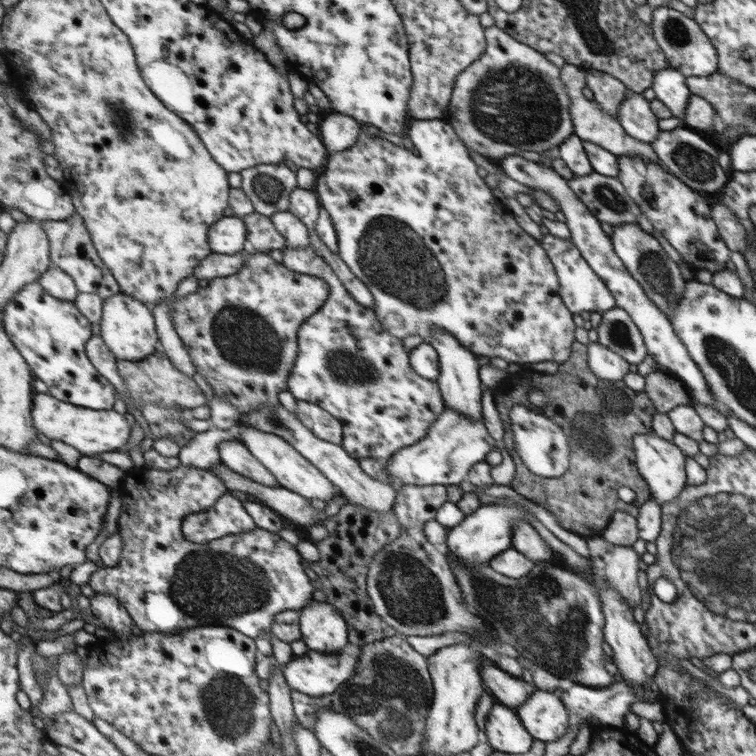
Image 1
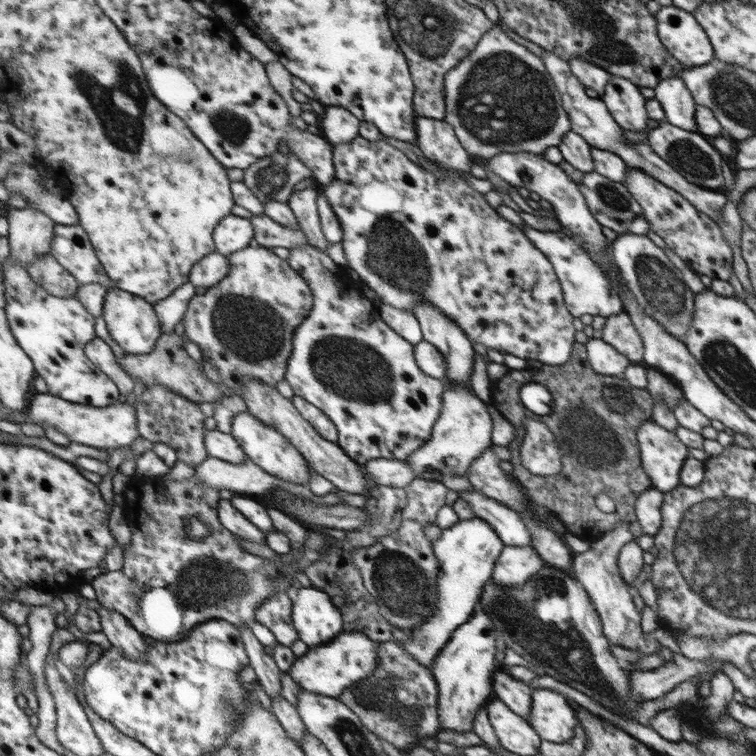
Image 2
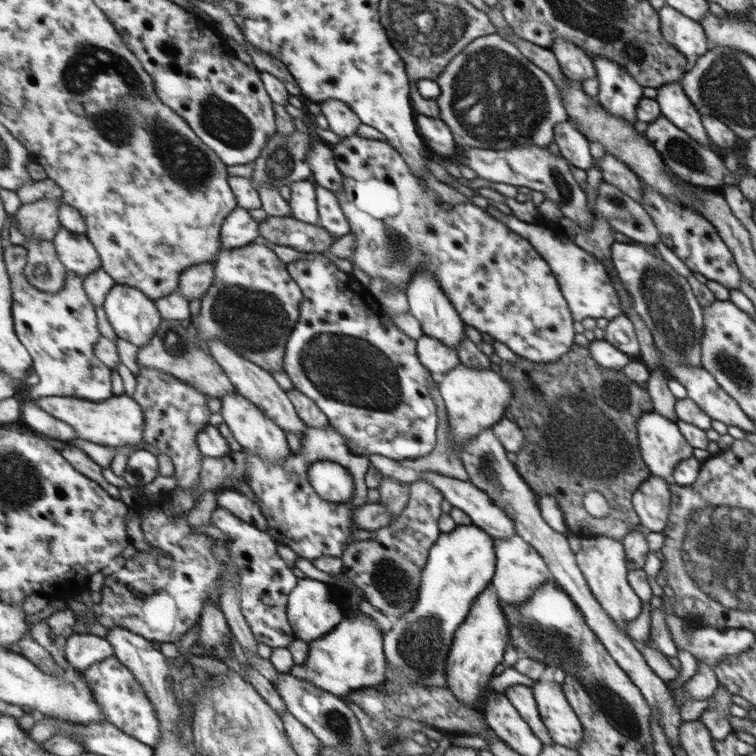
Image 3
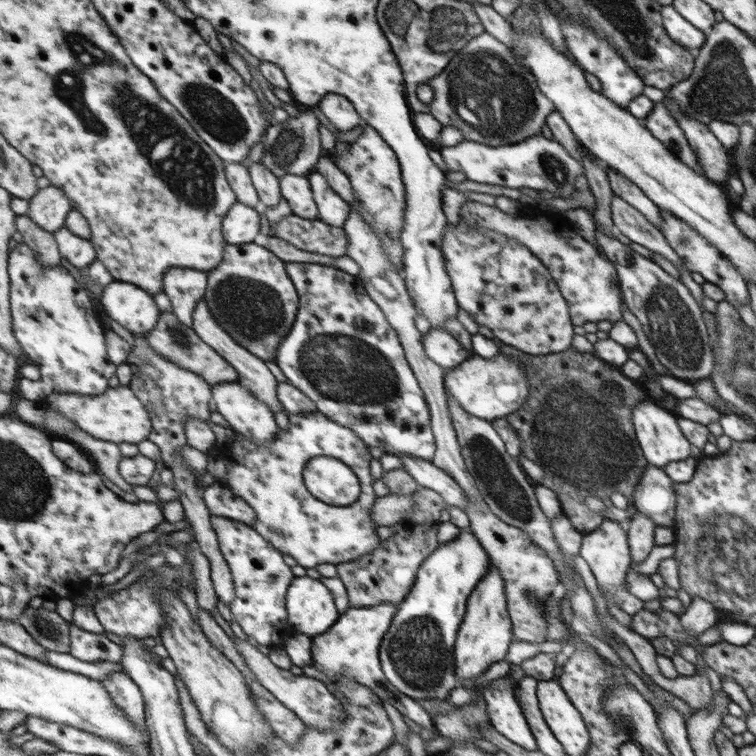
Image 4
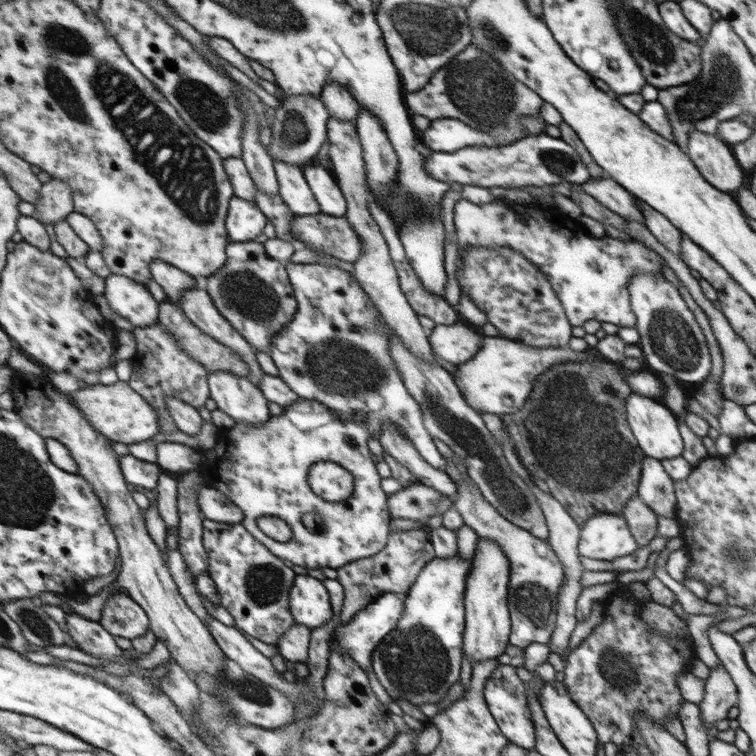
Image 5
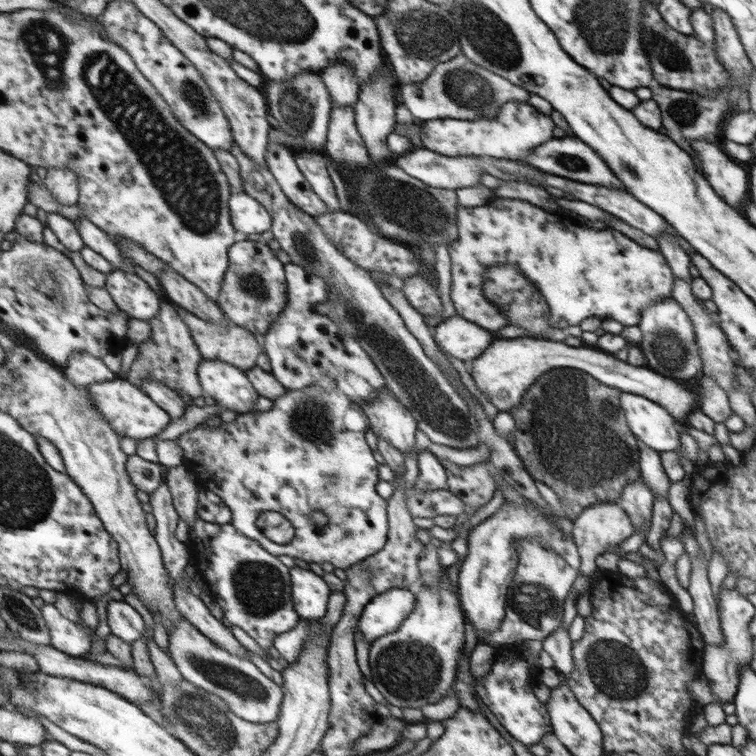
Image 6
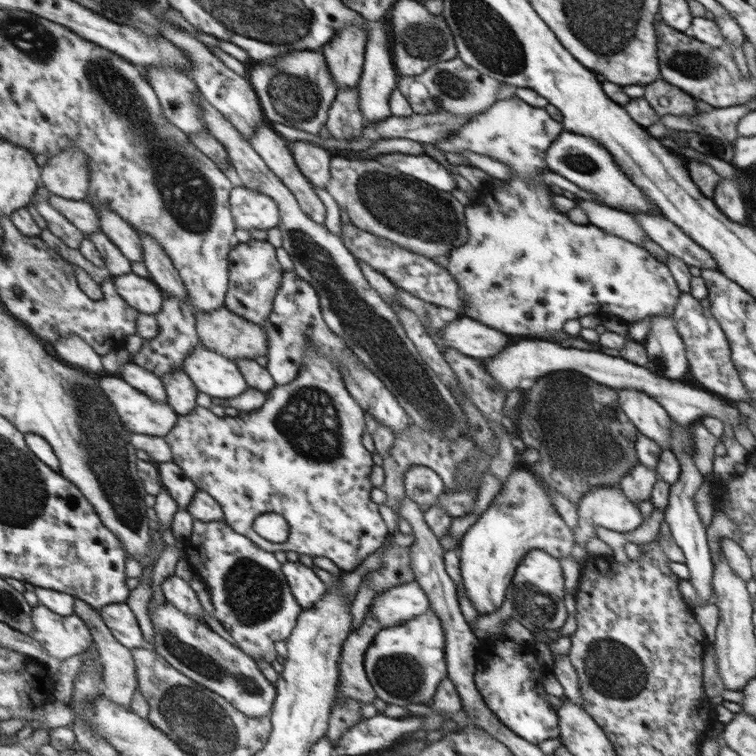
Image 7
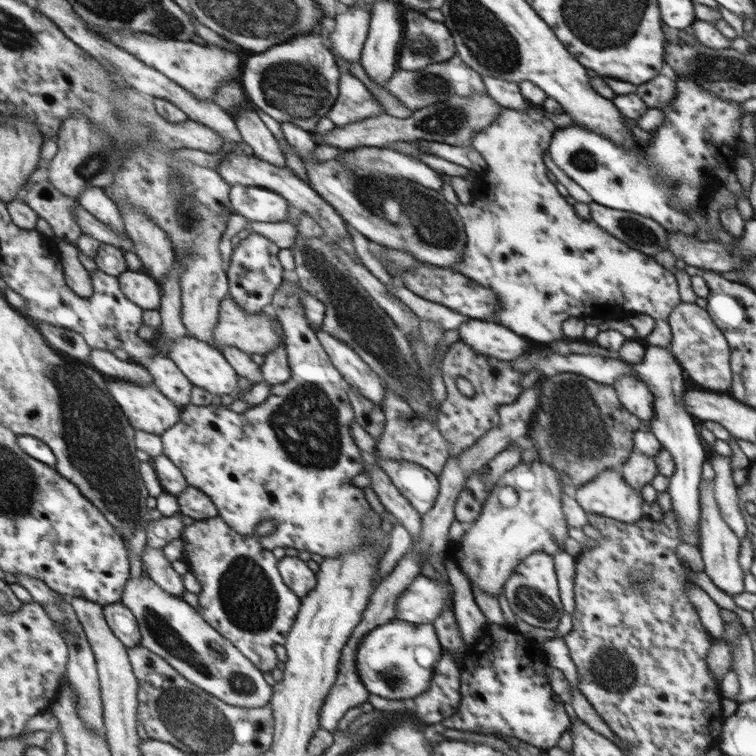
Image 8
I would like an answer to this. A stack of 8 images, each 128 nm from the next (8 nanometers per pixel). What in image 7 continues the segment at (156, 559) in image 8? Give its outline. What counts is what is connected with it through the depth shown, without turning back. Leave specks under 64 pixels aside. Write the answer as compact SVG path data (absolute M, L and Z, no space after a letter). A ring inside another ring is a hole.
M173 575L161 583L161 590L166 600L173 603L181 612L205 622L205 610L188 581Z

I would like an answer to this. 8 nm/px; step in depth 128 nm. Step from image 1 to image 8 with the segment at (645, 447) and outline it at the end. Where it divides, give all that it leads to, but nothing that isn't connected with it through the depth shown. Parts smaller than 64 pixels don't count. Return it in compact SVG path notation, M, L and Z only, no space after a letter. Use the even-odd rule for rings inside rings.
M620 376L610 385L620 397L620 403L625 405L633 416L639 417L647 427L655 414L655 398L647 385L637 377Z

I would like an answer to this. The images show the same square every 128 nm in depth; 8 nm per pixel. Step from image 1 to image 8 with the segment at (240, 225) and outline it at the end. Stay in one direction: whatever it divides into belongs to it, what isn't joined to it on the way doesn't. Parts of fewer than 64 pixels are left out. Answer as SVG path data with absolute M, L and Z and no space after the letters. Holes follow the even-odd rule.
M236 184L228 196L235 214L249 222L281 222L288 218L288 201L276 192L261 187Z

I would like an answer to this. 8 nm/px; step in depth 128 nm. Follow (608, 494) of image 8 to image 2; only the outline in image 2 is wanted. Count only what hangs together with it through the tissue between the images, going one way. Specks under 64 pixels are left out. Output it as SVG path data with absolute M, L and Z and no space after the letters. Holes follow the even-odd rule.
M617 522L611 532L605 532L599 540L589 542L589 549L581 553L575 553L573 568L575 568L575 580L583 586L591 604L600 613L604 621L604 635L611 644L624 647L627 650L638 650L641 656L655 653L659 647L668 647L671 651L677 650L675 640L668 638L664 632L656 635L644 634L639 626L640 613L635 609L631 596L627 591L626 582L621 577L617 560L620 548L635 538L629 532L629 523Z

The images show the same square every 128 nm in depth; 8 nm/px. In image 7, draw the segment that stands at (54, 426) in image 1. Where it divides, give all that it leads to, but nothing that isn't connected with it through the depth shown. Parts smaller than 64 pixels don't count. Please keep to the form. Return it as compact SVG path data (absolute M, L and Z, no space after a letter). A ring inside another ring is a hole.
M111 375L113 378L103 378L101 380L101 388L105 388L105 394L109 396L109 400L113 400L121 420L124 425L133 433L142 435L165 437L176 427L179 416L181 415L167 402L161 400L153 400L151 396L147 396L140 389L135 388L129 381L123 380L121 376Z

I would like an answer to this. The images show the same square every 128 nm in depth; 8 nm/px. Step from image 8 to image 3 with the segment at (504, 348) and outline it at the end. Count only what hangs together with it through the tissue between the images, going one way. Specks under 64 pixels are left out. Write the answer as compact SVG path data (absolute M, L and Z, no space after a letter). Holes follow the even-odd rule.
M423 334L416 340L416 355L420 363L435 378L459 364L459 355L455 349Z

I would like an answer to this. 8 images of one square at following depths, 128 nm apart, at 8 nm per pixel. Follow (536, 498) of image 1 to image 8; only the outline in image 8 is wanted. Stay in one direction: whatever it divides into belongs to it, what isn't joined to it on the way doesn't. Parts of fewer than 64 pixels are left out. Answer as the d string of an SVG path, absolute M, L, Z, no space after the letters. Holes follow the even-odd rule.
M575 374L541 375L538 405L529 421L527 437L543 462L560 473L562 483L577 488L595 479L599 472L623 465L632 454L633 435L646 426L626 411L616 391Z

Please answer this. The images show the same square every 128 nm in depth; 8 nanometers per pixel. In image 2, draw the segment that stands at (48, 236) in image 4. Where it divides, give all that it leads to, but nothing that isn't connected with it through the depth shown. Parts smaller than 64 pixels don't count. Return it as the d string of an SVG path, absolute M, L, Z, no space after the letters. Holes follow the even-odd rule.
M51 254L36 260L27 268L31 276L53 296L69 297L78 294L81 283Z

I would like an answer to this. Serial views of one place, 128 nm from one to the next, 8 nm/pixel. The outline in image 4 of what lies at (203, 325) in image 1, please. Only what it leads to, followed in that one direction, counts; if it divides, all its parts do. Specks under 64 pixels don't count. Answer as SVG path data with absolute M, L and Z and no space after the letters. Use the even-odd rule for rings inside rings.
M255 243L227 245L221 264L208 272L209 286L204 296L212 315L222 327L253 356L275 362L276 350L292 328L299 310L299 294L283 261Z

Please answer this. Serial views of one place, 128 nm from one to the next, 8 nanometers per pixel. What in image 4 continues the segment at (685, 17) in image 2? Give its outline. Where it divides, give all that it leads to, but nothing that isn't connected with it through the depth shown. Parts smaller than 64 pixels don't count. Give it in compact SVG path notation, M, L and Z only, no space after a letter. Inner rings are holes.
M663 6L661 8L661 17L663 18L663 27L668 36L677 45L685 46L685 49L700 50L704 47L704 41L707 35L701 32L696 25L692 25L689 21L684 20L679 13L673 9L673 6Z

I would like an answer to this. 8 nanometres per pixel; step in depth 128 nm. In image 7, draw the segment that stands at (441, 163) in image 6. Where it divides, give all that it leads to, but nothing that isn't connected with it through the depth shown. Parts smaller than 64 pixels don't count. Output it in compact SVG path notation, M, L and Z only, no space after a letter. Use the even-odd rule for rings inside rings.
M387 153L379 154L373 159L384 171L398 170L443 192L451 192L456 188L449 170L425 153L417 155Z

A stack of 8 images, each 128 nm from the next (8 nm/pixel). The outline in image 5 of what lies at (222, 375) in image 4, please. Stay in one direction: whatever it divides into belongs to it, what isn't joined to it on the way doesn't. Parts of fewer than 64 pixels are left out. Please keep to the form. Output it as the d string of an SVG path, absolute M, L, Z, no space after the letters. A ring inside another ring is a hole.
M162 303L160 305L160 318L158 319L158 323L162 324L170 334L174 334L180 347L191 358L197 359L209 373L222 370L223 372L235 373L241 377L245 377L248 374L248 363L239 355L239 352L235 352L228 345L221 344L221 341L217 340L216 337L209 336L204 329L193 324L181 306L175 303Z

